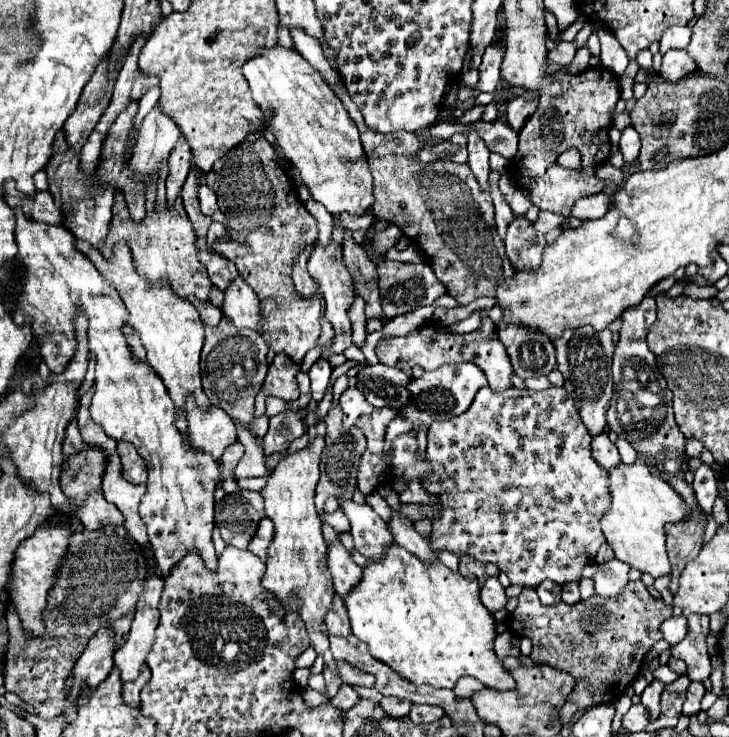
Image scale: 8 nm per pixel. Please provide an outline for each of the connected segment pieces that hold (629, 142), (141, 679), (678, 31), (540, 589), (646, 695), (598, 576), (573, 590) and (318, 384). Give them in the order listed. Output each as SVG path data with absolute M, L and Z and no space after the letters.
M627 127L623 133L621 133L621 141L619 141L619 151L623 153L623 159L627 163L635 161L639 157L639 149L641 149L641 143L639 143L639 133L633 129L633 127Z
M143 665L141 673L139 673L139 677L137 677L135 681L127 681L127 683L123 683L123 699L125 699L131 707L137 707L137 705L139 705L139 693L141 693L143 685L149 681L149 677L151 677L149 667Z
M677 25L669 27L659 41L661 55L665 55L671 49L685 49L689 45L689 39L691 39L691 29L689 27L677 27Z
M543 581L543 585L537 585L537 593L543 605L553 605L561 601L561 585L555 585L555 581Z
M657 679L651 681L647 685L647 689L641 693L641 703L649 709L653 719L659 717L659 697L661 697L661 693L663 693L663 683L657 681Z
M611 559L603 565L599 565L597 573L593 575L597 595L603 595L603 597L619 595L621 589L629 583L627 575L629 575L629 565L625 565L623 561Z
M575 581L563 585L563 601L567 601L567 603L577 603L579 601L579 587L577 587Z
M319 359L315 361L315 365L311 367L309 371L309 377L311 377L311 393L313 393L313 399L315 401L321 401L323 395L325 395L325 389L327 389L327 383L329 383L329 377L331 377L331 365L327 359Z

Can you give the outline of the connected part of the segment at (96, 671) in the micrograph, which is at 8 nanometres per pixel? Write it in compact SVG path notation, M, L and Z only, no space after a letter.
M113 627L99 629L99 633L91 637L91 641L87 643L87 649L75 663L73 697L79 695L81 683L87 683L89 687L97 687L101 681L107 679L107 675L113 669L113 651L115 651Z

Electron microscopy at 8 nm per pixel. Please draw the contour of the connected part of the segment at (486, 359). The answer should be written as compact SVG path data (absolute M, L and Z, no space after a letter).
M483 317L483 327L475 333L469 335L449 335L445 329L441 327L433 327L433 325L425 325L419 327L417 331L409 333L407 337L387 337L377 345L377 357L381 363L397 367L397 369L407 369L407 367L423 367L425 371L437 369L441 365L449 365L449 363L459 363L459 361L471 361L475 363L489 379L489 387L497 389L497 393L501 393L503 389L513 387L511 385L511 377L513 377L513 369L511 363L507 361L507 353L503 349L503 343L497 339L495 331L493 331L493 321L489 317Z

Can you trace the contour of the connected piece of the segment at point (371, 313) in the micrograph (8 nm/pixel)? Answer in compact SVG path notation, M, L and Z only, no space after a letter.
M345 235L345 241L343 241L343 261L351 277L355 279L355 285L353 285L355 295L365 299L365 317L383 319L385 313L381 309L379 287L375 285L375 265L369 261L365 249L361 245L355 245L349 235Z

